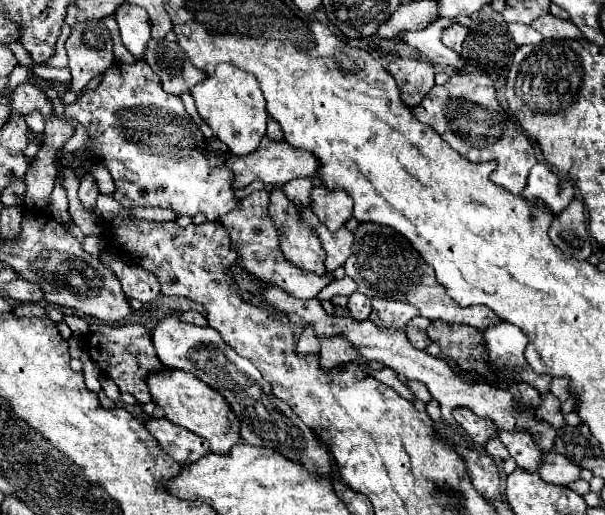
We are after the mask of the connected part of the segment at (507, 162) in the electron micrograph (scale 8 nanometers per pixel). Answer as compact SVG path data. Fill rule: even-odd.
M457 73L445 85L433 85L421 105L413 109L415 117L433 127L455 151L473 161L497 161L491 179L507 191L521 195L529 171L535 167L537 157L529 137L521 135L519 127L503 111L495 97L493 81L483 73Z

